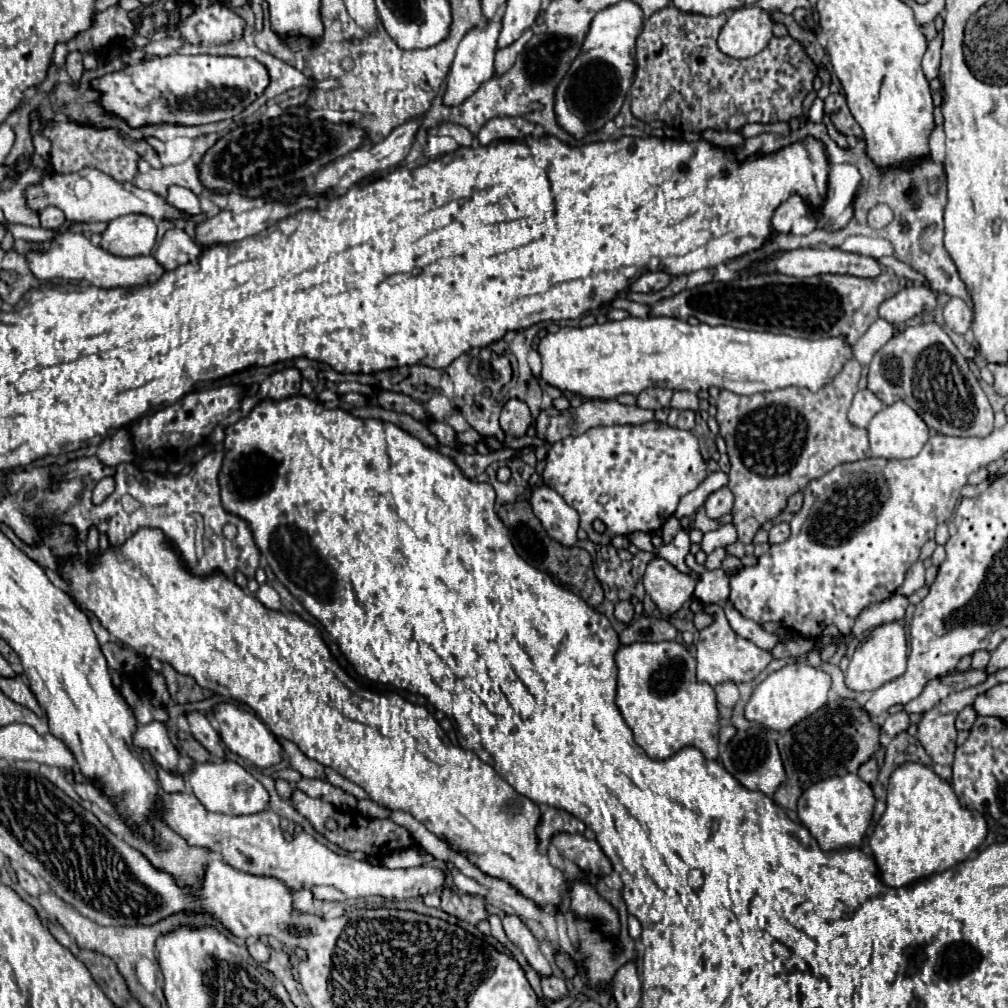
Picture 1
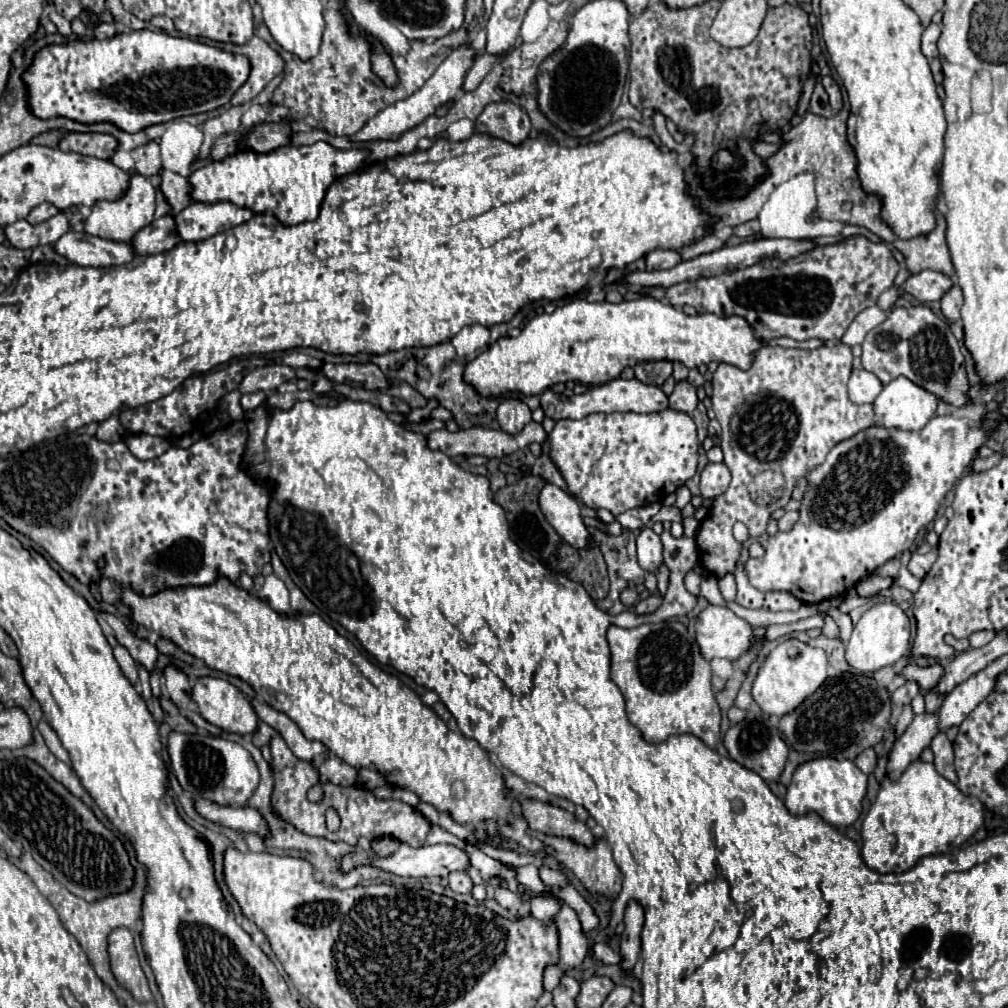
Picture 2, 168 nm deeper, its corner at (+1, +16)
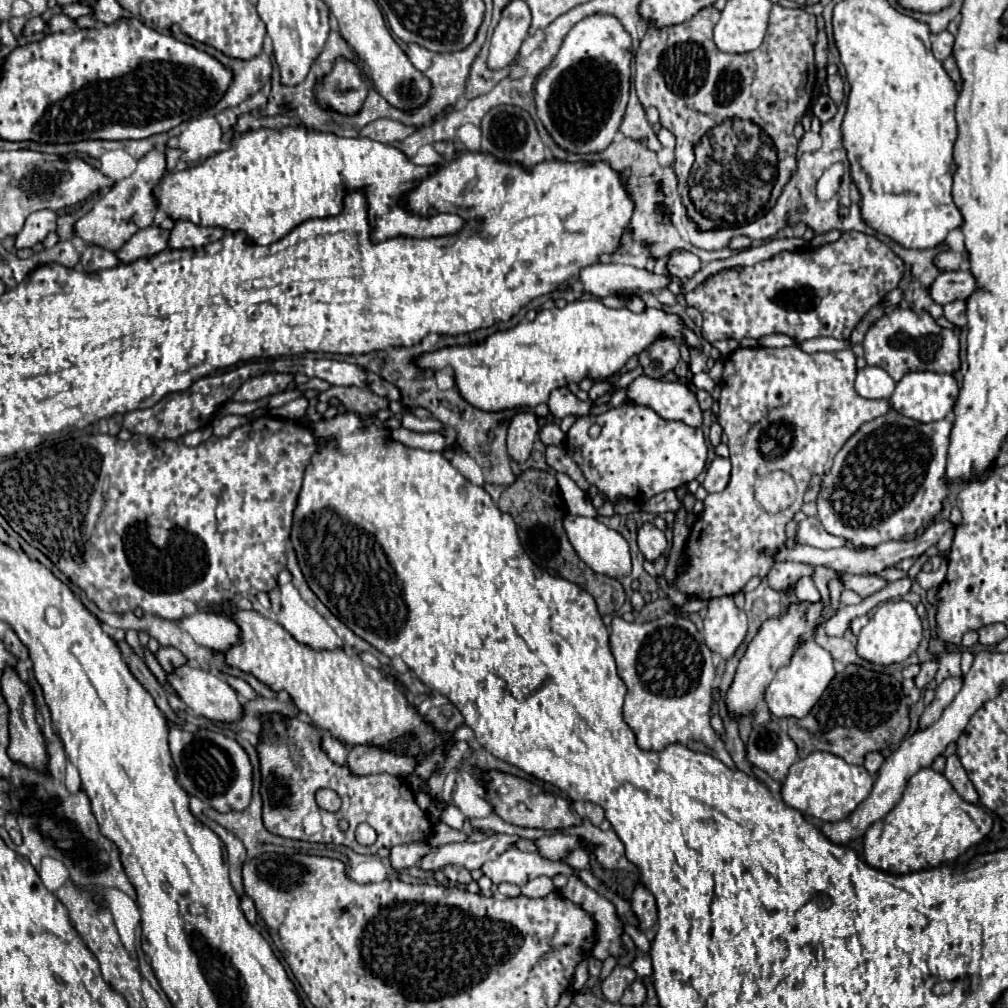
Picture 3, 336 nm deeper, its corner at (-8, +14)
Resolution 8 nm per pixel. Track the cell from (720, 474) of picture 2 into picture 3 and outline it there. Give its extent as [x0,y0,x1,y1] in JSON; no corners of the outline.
[702,458,730,494]

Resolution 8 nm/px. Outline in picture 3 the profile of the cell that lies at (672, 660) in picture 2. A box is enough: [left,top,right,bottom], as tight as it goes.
[610,614,736,768]

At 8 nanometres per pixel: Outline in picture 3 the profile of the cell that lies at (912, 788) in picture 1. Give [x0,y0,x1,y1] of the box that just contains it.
[864,768,992,874]

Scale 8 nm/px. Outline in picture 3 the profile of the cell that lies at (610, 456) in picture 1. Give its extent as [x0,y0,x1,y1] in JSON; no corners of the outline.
[564,404,706,504]

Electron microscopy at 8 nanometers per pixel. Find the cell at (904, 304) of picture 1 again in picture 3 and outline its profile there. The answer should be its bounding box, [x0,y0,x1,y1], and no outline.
[930,270,976,304]

